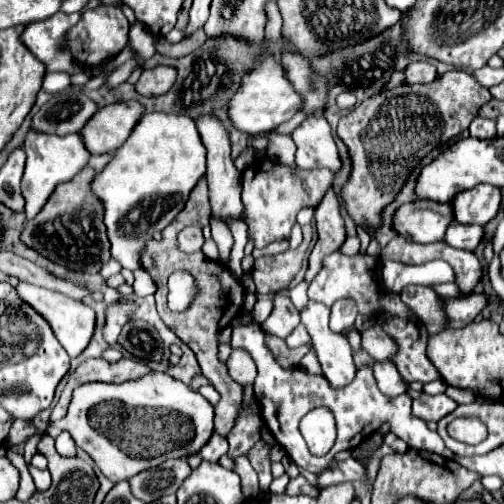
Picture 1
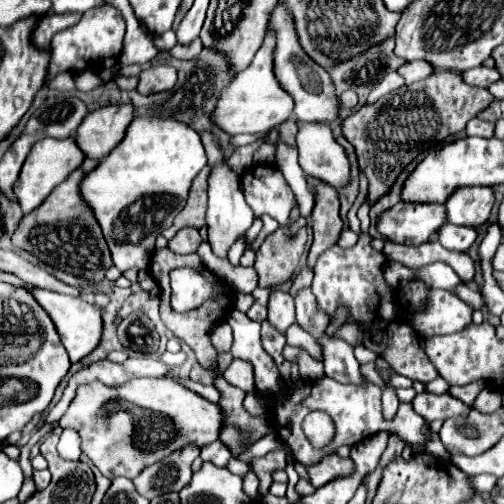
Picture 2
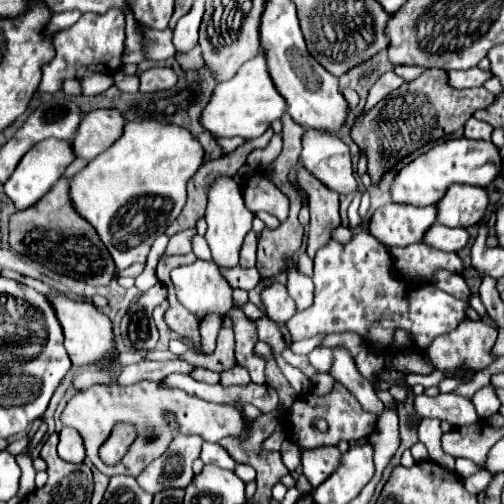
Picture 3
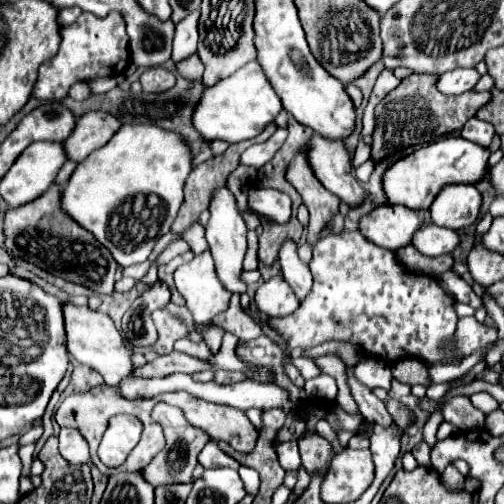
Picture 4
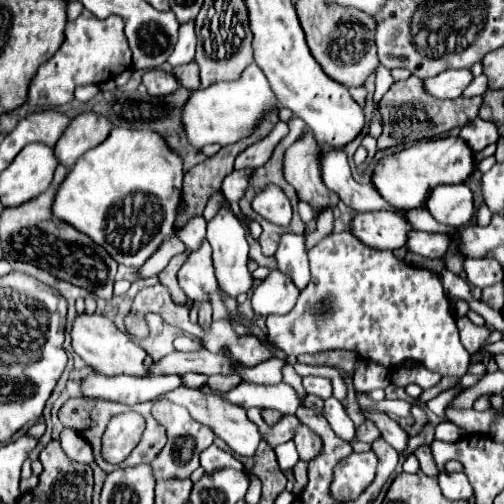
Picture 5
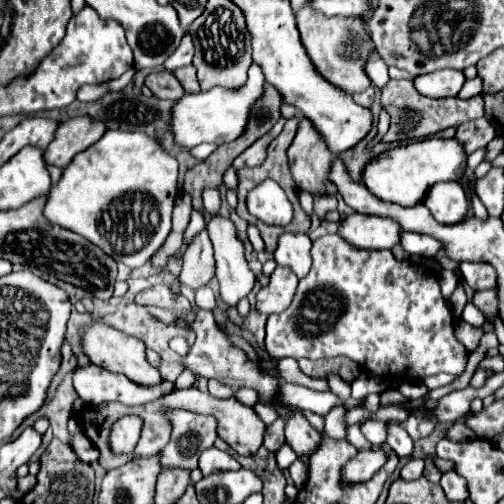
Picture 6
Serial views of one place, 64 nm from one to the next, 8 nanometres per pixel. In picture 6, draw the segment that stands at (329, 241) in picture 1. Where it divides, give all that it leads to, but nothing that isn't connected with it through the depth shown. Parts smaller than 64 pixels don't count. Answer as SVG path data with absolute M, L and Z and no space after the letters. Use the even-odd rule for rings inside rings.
M302 118L296 138L288 148L288 164L292 180L296 182L298 190L304 190L312 196L314 194L336 196L336 188L328 180L334 158L336 156L326 148L324 140L320 140L318 132L312 128L312 122Z

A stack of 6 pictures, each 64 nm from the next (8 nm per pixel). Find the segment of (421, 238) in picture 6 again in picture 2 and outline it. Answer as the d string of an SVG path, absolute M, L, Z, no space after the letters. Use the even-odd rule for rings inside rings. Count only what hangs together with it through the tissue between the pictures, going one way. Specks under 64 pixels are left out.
M444 224L438 232L438 242L448 248L448 250L458 250L466 252L474 244L478 232L474 228L464 228L464 226L454 226L454 224Z

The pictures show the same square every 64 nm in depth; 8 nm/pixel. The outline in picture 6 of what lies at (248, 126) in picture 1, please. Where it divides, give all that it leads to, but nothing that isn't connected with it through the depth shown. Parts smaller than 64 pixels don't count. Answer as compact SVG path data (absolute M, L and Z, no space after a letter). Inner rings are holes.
M252 64L248 70L248 80L240 88L210 88L208 92L198 92L198 94L186 94L184 98L178 100L174 106L172 122L170 122L170 132L174 140L180 146L194 148L202 142L212 142L212 144L226 144L236 140L238 136L244 134L244 128L248 124L248 114L252 104L262 96L264 92L264 74L258 64Z

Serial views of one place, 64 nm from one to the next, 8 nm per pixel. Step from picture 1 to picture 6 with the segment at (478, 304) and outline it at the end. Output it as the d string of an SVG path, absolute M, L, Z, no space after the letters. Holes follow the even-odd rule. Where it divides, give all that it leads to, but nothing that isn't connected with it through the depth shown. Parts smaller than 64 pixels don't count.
M328 234L328 236L322 236L318 238L314 244L312 244L312 250L310 250L310 256L312 256L312 268L308 272L306 278L300 280L298 284L298 290L296 290L296 296L290 304L288 310L284 310L282 314L270 314L268 316L268 322L266 322L266 352L272 356L272 358L286 358L286 356L292 356L292 358L336 358L336 356L348 356L350 360L358 362L360 366L368 366L368 370L374 370L382 376L402 376L402 374L408 374L408 376L430 376L430 374L438 374L438 372L446 372L446 374L454 374L454 376L460 376L466 368L466 362L468 362L468 350L456 340L454 336L454 316L452 316L452 310L450 310L450 304L442 298L440 294L440 284L438 284L438 278L436 274L422 266L422 264L416 264L416 262L410 262L410 260L396 260L394 254L390 250L366 250L366 248L356 248L352 246L350 242L346 242L342 236L338 234Z

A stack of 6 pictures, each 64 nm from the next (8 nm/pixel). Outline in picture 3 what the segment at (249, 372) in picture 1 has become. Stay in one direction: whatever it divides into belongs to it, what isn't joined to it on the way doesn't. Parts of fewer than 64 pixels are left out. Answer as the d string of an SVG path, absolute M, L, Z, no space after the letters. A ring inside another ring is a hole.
M240 364L228 368L220 374L220 384L224 384L224 386L246 386L246 384L250 384L248 370Z

